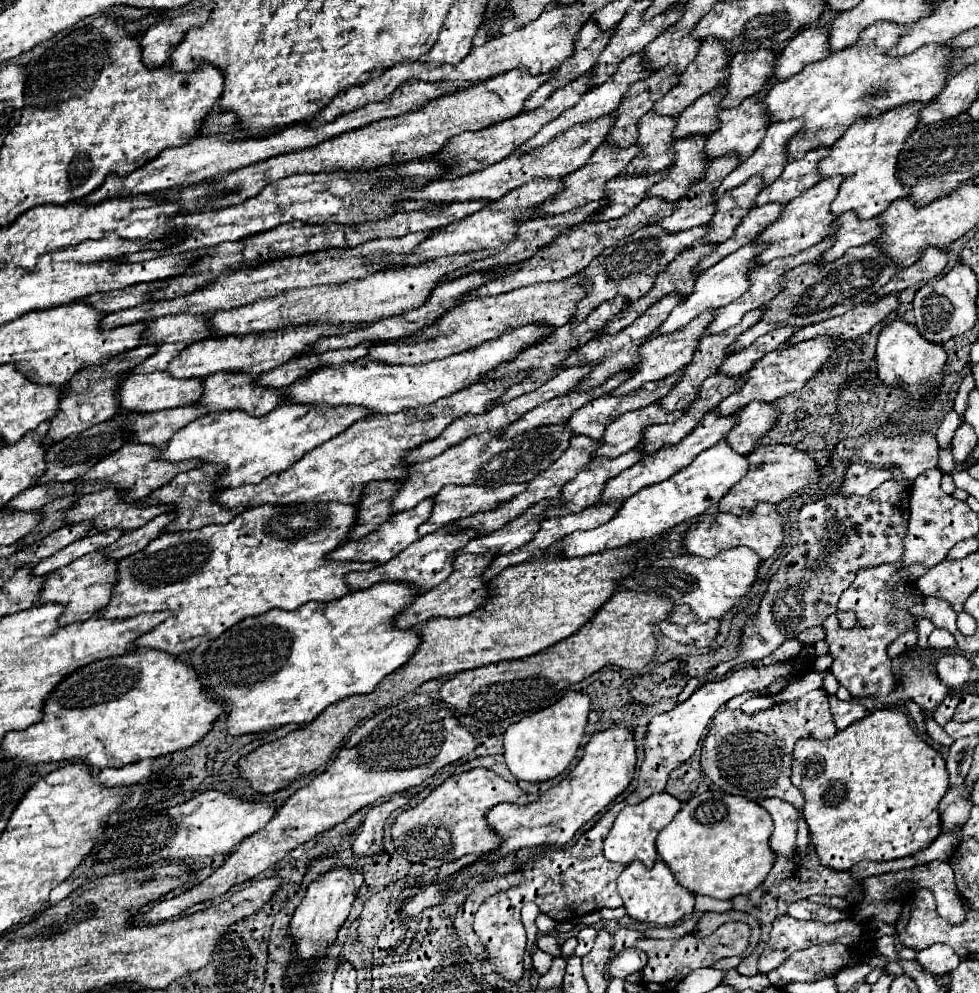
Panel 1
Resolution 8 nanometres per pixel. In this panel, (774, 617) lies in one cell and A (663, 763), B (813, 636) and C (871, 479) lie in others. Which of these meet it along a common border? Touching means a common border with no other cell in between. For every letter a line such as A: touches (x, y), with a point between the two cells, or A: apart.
A: touches (735, 667)
B: touches (808, 628)
C: touches (864, 494)

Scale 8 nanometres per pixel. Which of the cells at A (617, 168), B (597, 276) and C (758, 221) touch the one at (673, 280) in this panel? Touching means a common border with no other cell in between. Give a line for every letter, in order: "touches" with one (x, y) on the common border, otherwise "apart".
A: apart
B: touches (663, 271)
C: touches (703, 258)

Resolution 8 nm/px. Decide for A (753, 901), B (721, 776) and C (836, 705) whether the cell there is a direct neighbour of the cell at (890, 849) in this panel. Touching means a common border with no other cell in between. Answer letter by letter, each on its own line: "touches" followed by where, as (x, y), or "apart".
A: touches (823, 864)
B: touches (792, 762)
C: touches (853, 722)

